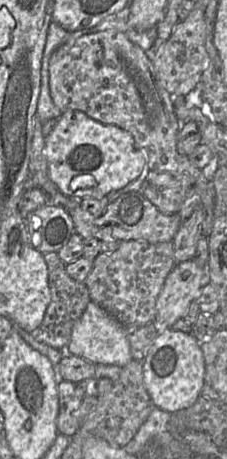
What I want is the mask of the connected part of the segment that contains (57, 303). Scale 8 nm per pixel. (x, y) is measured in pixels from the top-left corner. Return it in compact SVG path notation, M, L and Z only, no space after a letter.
M47 252L43 255L48 269L51 299L42 323L30 333L37 341L63 351L64 355L71 339L73 326L85 311L91 298L85 283L77 282L67 274L66 264L59 258L57 252Z

